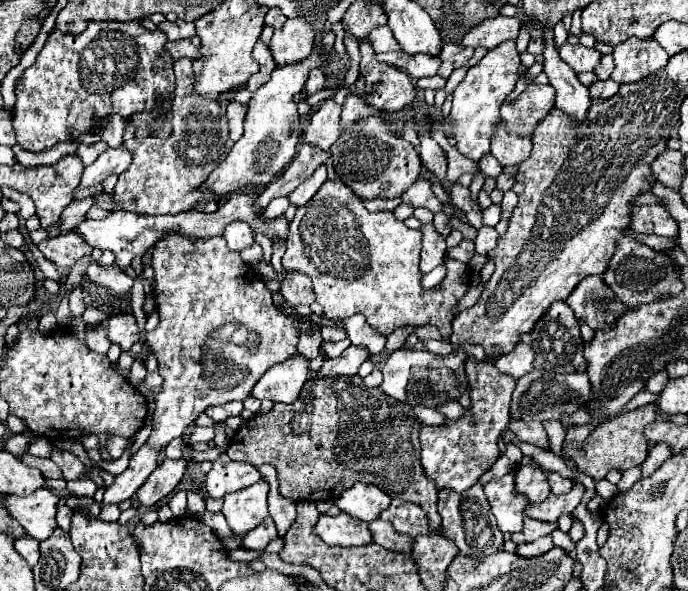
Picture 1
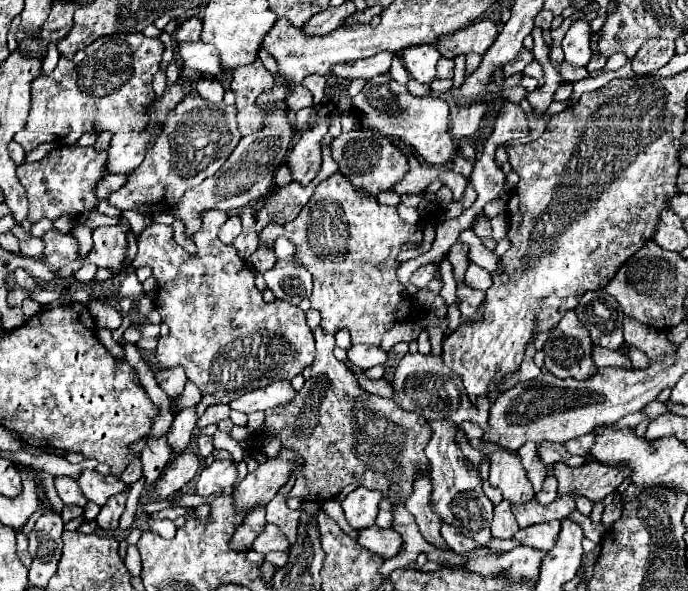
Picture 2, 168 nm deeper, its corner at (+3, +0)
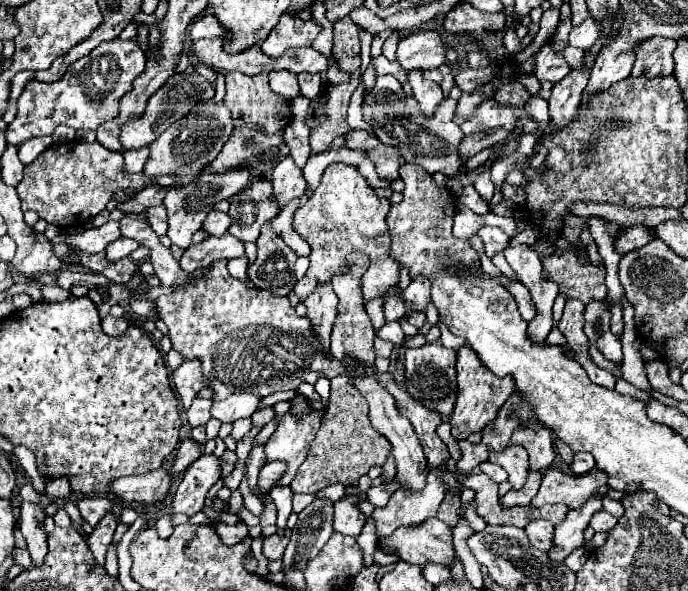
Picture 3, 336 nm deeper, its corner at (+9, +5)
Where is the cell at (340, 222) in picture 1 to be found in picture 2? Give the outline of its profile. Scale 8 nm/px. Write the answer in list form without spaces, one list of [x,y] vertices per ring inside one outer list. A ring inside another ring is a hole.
[[[335,173],[335,175],[331,175],[331,177],[327,177],[327,179],[323,179],[317,187],[315,187],[315,193],[311,195],[311,199],[309,199],[309,203],[301,209],[301,213],[293,219],[293,221],[289,221],[289,223],[285,223],[285,225],[278,225],[276,223],[268,224],[262,232],[258,235],[259,237],[259,245],[267,244],[270,250],[273,250],[275,240],[284,233],[285,229],[285,237],[295,245],[295,259],[299,261],[299,265],[301,267],[305,267],[309,273],[312,275],[313,280],[313,290],[311,293],[311,307],[313,309],[317,309],[319,313],[321,313],[321,329],[323,331],[327,331],[327,333],[335,333],[337,329],[341,329],[341,327],[349,327],[349,331],[351,331],[351,341],[353,341],[353,345],[357,345],[357,343],[365,343],[365,345],[375,345],[375,347],[379,347],[381,345],[381,337],[389,331],[389,329],[393,329],[397,323],[403,323],[403,321],[413,321],[415,317],[417,317],[417,305],[413,303],[413,299],[409,299],[403,291],[405,291],[405,287],[403,287],[403,283],[397,279],[397,269],[399,269],[399,261],[397,261],[397,253],[399,253],[399,249],[405,245],[405,243],[414,243],[419,244],[423,240],[423,233],[420,226],[412,226],[405,221],[401,221],[401,217],[399,217],[399,213],[397,213],[397,209],[395,207],[387,207],[387,205],[379,205],[377,203],[377,199],[375,197],[371,197],[371,195],[365,195],[365,193],[359,193],[359,191],[353,191],[353,185],[341,175],[341,173]]]

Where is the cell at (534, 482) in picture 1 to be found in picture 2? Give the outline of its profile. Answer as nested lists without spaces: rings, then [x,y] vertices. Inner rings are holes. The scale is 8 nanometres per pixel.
[[[525,443],[519,449],[519,457],[521,457],[521,463],[523,463],[525,471],[527,471],[527,479],[533,483],[533,491],[537,493],[537,491],[541,491],[543,479],[547,477],[547,467],[541,463],[535,449],[537,449],[535,443]]]

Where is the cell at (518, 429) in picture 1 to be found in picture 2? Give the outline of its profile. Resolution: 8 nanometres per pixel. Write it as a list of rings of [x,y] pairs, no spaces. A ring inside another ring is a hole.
[[[539,443],[537,445],[537,451],[539,451],[539,457],[543,459],[543,463],[547,467],[551,467],[555,461],[561,461],[561,463],[567,463],[567,465],[581,465],[585,459],[583,457],[577,457],[577,455],[571,455],[565,445],[561,443]]]

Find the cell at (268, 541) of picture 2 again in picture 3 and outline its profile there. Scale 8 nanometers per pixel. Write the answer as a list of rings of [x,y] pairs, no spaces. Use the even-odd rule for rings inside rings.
[[[273,534],[273,536],[269,536],[269,538],[263,540],[263,554],[265,554],[269,560],[279,560],[279,558],[283,558],[283,552],[285,552],[287,542],[289,542],[287,536]]]

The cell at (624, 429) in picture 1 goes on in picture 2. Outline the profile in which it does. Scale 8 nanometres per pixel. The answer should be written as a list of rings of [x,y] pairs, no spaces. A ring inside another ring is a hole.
[[[589,459],[579,467],[569,467],[565,463],[553,465],[553,475],[559,483],[559,495],[563,493],[581,493],[591,501],[601,501],[605,495],[613,493],[623,479],[631,475],[627,465],[605,465],[601,461]]]

